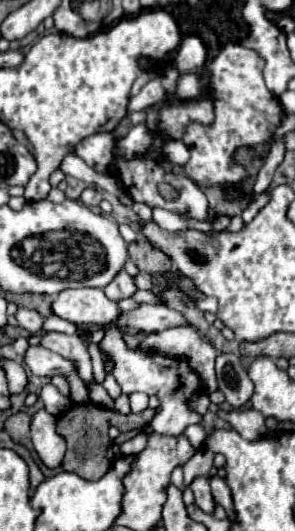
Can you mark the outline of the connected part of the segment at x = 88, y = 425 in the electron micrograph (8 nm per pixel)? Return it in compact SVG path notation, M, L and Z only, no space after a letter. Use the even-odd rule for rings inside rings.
M81 403L81 405L73 405L73 409L65 411L61 417L59 417L59 423L57 423L57 433L63 435L67 439L67 455L61 463L59 469L47 469L45 465L39 467L43 471L45 477L53 477L57 471L73 471L77 475L81 475L83 479L99 479L105 471L107 471L107 465L109 461L105 459L107 455L107 447L111 447L111 439L109 439L109 427L119 427L119 431L129 431L129 429L137 429L145 423L151 421L151 417L155 415L153 409L145 409L141 413L131 413L131 415L119 415L115 411L107 411L105 407L101 405L95 405L95 403ZM91 447L95 451L101 449L101 455L99 453L91 453ZM91 463L91 465L87 465Z

